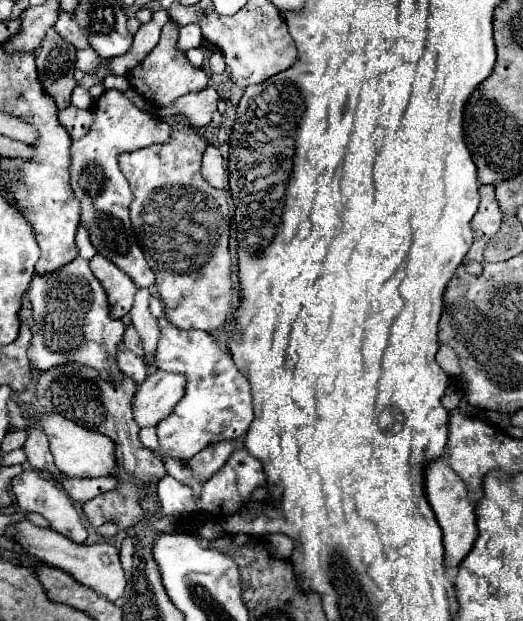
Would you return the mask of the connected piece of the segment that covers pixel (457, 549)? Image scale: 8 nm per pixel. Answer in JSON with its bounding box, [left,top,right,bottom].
[424,459,476,567]

